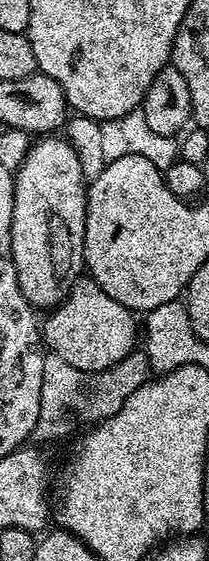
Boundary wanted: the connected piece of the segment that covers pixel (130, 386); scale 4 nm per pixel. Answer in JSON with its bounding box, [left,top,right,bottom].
[30,348,152,444]

